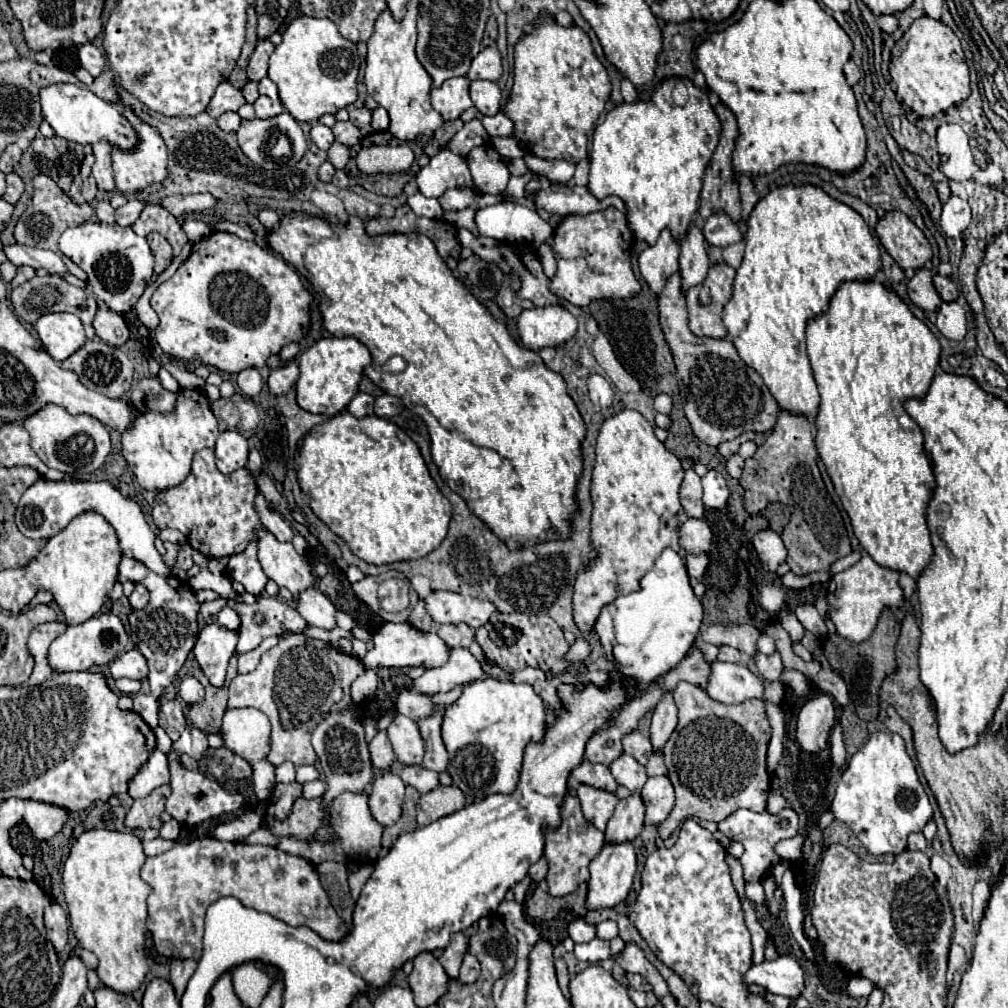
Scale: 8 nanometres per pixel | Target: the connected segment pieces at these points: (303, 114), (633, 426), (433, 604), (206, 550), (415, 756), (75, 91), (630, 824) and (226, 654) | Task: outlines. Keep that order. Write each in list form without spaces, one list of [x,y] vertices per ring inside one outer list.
[[[301,15],[289,23],[283,41],[269,57],[269,79],[279,89],[283,107],[297,119],[315,123],[325,113],[355,103],[357,99],[357,71],[359,55],[353,41],[339,35],[337,25],[329,19],[315,19]]]
[[[623,409],[609,417],[599,431],[595,453],[591,539],[599,557],[587,563],[575,581],[573,609],[581,631],[591,631],[601,607],[617,595],[635,591],[641,575],[653,567],[665,547],[675,547],[683,555],[677,539],[681,523],[689,519],[679,501],[679,485],[683,481],[681,461],[665,449],[639,411]]]
[[[433,591],[423,599],[427,615],[437,623],[467,623],[473,629],[485,625],[495,611],[493,603],[451,591]]]
[[[203,449],[193,455],[187,479],[155,497],[153,521],[159,529],[173,527],[183,531],[191,547],[209,559],[229,557],[243,551],[253,541],[253,527],[259,523],[259,515],[253,507],[255,491],[257,485],[247,467],[223,475],[215,467],[213,449]]]
[[[397,713],[387,727],[387,737],[393,745],[397,761],[403,765],[419,765],[423,759],[423,737],[413,719]]]
[[[49,85],[41,89],[41,109],[43,119],[55,129],[55,133],[67,141],[75,141],[81,145],[93,145],[97,141],[107,141],[115,149],[131,151],[139,143],[137,131],[125,119],[125,115],[109,101],[97,97],[87,87],[81,85]]]
[[[639,793],[627,799],[619,799],[615,813],[605,829],[605,843],[615,845],[615,843],[633,841],[643,829],[643,817],[645,817],[643,811],[645,807],[641,803]]]
[[[207,623],[201,629],[193,653],[211,685],[215,687],[223,685],[227,663],[235,651],[235,645],[237,645],[235,631],[229,631],[217,623]]]

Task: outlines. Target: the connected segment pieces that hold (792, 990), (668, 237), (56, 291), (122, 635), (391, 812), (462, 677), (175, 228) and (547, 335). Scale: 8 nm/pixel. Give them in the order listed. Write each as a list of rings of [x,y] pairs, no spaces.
[[[779,955],[777,961],[763,961],[761,965],[753,965],[743,975],[743,983],[759,983],[769,993],[783,995],[789,999],[797,999],[805,989],[803,969],[799,961],[791,955]]]
[[[663,229],[657,243],[639,255],[639,269],[649,287],[659,295],[665,279],[679,269],[679,239],[669,229]]]
[[[57,275],[33,277],[33,279],[25,281],[23,285],[15,287],[11,291],[11,305],[13,305],[15,315],[21,321],[29,323],[29,325],[33,325],[45,313],[59,313],[59,311],[73,313],[73,315],[77,315],[83,321],[83,325],[89,325],[93,321],[93,317],[95,317],[95,311],[97,311],[97,301],[95,301],[95,297],[89,291],[85,291],[81,287],[75,287],[75,285],[67,283],[65,279],[61,279]]]
[[[99,613],[79,625],[69,627],[61,637],[57,637],[49,647],[49,665],[55,671],[87,671],[97,665],[111,663],[127,647],[129,635],[123,621],[115,613]]]
[[[393,771],[383,773],[377,779],[373,779],[371,795],[369,795],[369,809],[371,809],[373,819],[379,825],[389,827],[397,823],[397,819],[401,817],[403,793],[405,793],[405,783]]]
[[[453,649],[449,663],[445,667],[427,669],[419,679],[415,679],[413,689],[423,695],[447,693],[457,685],[465,685],[483,677],[481,663],[469,653],[469,649]]]
[[[147,205],[141,211],[139,219],[133,223],[133,231],[137,235],[141,235],[141,237],[147,235],[147,233],[151,233],[151,231],[161,233],[171,243],[175,257],[181,253],[183,245],[189,243],[185,231],[181,227],[181,223],[165,207],[161,207],[161,205]]]
[[[561,305],[533,307],[519,315],[517,331],[527,349],[539,351],[567,343],[577,333],[577,319]]]

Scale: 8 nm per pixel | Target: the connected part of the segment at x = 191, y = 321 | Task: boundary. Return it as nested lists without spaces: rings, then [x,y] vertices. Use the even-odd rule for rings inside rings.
[[[213,231],[193,243],[187,261],[171,279],[161,283],[151,297],[151,307],[159,315],[155,339],[161,349],[175,359],[197,359],[203,365],[211,365],[225,373],[239,373],[249,367],[259,369],[285,345],[299,341],[303,337],[303,323],[311,321],[311,303],[313,295],[305,289],[299,273],[287,261],[253,241],[221,231]]]

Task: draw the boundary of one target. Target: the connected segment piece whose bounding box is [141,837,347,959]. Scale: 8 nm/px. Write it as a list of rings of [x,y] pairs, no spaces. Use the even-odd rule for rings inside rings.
[[[213,837],[177,843],[157,857],[147,857],[141,879],[153,889],[147,899],[147,929],[153,935],[157,953],[169,959],[201,959],[205,911],[211,903],[227,895],[293,927],[307,925],[323,939],[337,941],[347,935],[347,925],[329,903],[315,865],[305,857],[289,855],[277,847],[217,841]]]

